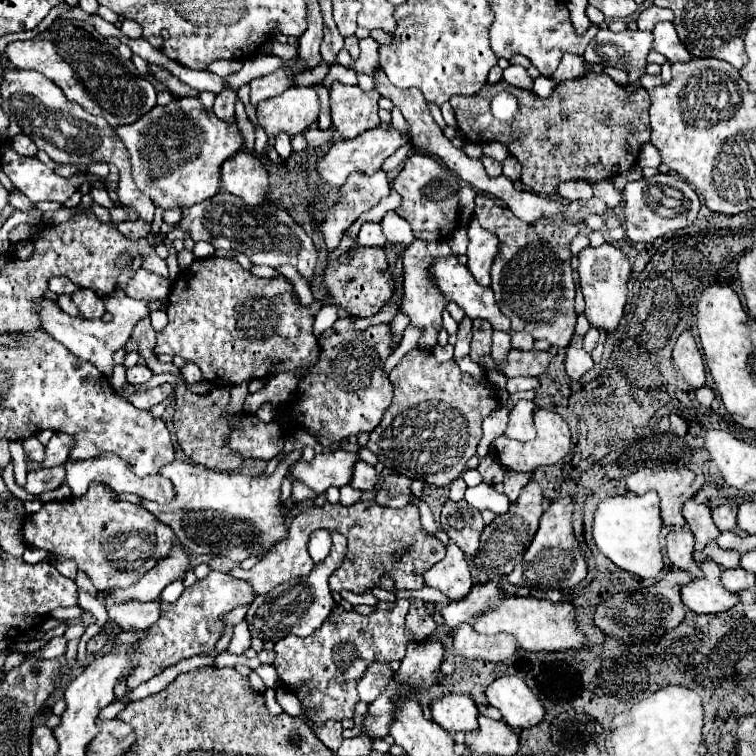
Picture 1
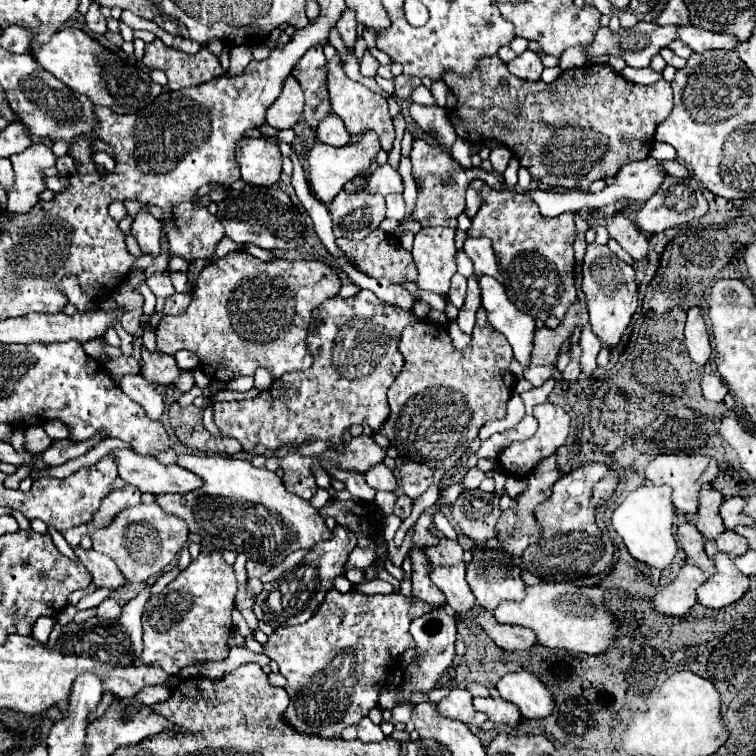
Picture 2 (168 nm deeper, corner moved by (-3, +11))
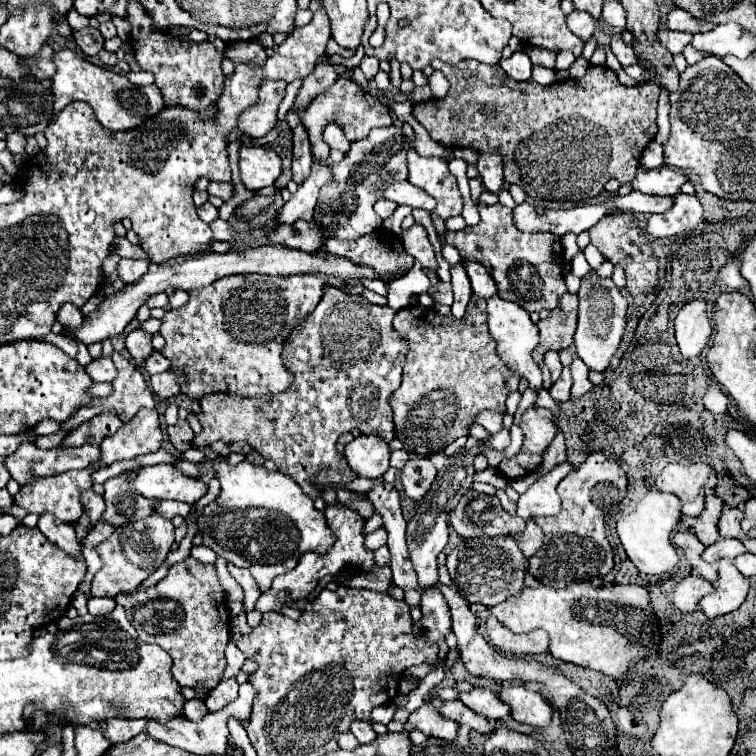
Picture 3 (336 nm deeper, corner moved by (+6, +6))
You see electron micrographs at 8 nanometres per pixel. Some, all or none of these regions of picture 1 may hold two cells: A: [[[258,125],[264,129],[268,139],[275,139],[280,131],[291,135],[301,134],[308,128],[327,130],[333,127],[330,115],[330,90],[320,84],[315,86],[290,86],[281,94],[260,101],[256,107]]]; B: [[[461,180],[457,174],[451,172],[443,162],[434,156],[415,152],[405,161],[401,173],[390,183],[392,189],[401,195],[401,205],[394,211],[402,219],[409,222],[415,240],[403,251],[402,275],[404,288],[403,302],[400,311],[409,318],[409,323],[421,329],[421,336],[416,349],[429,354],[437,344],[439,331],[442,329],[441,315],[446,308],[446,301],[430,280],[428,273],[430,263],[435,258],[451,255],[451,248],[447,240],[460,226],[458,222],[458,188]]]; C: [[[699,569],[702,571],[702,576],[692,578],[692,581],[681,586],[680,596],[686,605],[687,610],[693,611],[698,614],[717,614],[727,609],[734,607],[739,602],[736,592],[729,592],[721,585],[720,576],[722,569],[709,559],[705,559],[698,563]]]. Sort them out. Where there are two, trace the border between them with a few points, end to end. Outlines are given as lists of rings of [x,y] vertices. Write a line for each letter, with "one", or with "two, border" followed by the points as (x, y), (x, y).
A: two, border (314, 86), (313, 88), (319, 95), (320, 104), (319, 114), (316, 118), (317, 126)
B: two, border (415, 238), (428, 241), (446, 241)
C: one

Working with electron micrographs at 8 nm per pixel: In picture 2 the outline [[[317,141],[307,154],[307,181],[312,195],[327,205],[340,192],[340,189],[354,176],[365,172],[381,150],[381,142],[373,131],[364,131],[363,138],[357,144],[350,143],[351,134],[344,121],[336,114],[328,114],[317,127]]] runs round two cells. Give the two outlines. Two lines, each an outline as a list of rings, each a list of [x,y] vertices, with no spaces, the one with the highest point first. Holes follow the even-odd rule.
[[[328,114],[317,127],[317,141],[329,146],[345,146],[350,143],[351,134],[347,130],[344,121],[336,114]]]
[[[364,131],[363,138],[357,144],[345,144],[335,147],[328,144],[314,142],[314,147],[307,154],[308,174],[307,181],[312,195],[327,205],[340,192],[340,189],[352,180],[354,176],[365,172],[373,159],[376,159],[381,150],[381,142],[373,131]]]

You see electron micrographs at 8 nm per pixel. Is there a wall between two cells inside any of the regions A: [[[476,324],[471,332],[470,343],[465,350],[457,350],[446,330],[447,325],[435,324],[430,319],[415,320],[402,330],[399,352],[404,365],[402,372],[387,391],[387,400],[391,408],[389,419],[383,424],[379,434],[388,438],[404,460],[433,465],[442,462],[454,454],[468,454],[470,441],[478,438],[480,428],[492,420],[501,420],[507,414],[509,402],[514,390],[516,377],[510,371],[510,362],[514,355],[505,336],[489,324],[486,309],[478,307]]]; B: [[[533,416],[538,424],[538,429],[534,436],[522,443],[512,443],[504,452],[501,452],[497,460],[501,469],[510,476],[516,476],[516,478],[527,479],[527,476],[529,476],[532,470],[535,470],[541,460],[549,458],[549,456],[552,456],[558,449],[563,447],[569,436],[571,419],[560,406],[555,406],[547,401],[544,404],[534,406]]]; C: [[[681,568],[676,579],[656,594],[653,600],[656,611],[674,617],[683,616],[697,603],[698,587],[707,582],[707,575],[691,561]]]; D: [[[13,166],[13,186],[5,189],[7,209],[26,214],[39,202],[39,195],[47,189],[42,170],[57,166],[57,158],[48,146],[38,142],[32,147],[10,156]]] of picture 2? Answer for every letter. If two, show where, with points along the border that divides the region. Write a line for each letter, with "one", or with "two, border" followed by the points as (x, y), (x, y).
A: one
B: one
C: one
D: one

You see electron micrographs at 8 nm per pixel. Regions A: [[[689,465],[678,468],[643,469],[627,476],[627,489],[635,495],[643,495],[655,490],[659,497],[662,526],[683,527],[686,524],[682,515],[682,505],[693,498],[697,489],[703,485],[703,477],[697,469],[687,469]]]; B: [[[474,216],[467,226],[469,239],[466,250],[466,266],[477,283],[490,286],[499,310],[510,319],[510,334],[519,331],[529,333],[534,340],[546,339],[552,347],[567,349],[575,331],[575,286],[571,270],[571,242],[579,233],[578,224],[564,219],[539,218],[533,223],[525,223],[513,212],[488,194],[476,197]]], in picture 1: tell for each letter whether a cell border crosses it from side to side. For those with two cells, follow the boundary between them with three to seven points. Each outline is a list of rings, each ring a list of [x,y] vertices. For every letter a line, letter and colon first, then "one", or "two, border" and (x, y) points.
A: one
B: two, border (475, 215), (484, 227), (494, 233), (499, 243), (489, 271), (490, 285)

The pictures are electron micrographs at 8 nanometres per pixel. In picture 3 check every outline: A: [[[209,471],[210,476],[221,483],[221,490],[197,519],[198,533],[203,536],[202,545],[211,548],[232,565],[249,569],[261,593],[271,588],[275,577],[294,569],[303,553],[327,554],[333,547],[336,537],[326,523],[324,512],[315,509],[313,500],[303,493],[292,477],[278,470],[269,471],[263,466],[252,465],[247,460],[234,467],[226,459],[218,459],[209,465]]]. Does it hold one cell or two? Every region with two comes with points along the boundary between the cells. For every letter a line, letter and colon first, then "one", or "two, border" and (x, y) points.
A: one

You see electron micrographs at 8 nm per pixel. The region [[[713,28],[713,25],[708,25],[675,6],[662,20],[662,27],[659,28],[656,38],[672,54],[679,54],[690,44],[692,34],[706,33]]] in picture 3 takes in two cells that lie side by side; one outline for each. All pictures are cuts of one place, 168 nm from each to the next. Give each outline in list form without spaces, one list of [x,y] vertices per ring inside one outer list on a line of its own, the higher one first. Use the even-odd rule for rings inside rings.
[[[675,6],[662,20],[662,27],[672,31],[680,31],[685,33],[706,33],[713,30],[713,25],[700,21],[699,18],[693,17],[691,13],[687,13],[684,9]]]
[[[660,27],[656,38],[659,44],[665,47],[672,54],[682,53],[683,48],[690,44],[692,33],[685,33],[680,31],[672,31]]]

